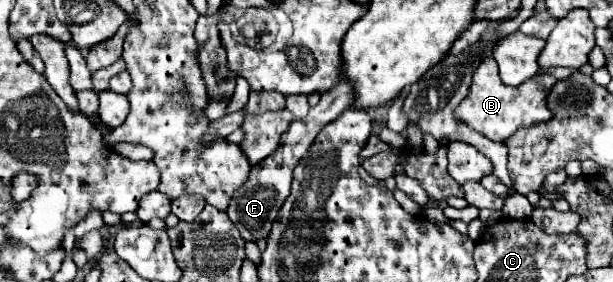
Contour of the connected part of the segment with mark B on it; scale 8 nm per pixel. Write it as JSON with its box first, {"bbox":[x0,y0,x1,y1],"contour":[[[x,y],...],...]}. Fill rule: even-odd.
{"bbox":[455,59,557,141],"contour":[[[483,59],[479,69],[475,71],[475,77],[471,79],[471,89],[467,97],[459,103],[459,109],[455,109],[455,117],[459,117],[459,121],[463,121],[467,127],[475,129],[491,141],[505,141],[521,127],[549,121],[551,111],[547,109],[545,99],[555,81],[557,79],[551,75],[535,75],[523,81],[523,85],[507,87],[499,79],[497,63],[493,59]]]}

